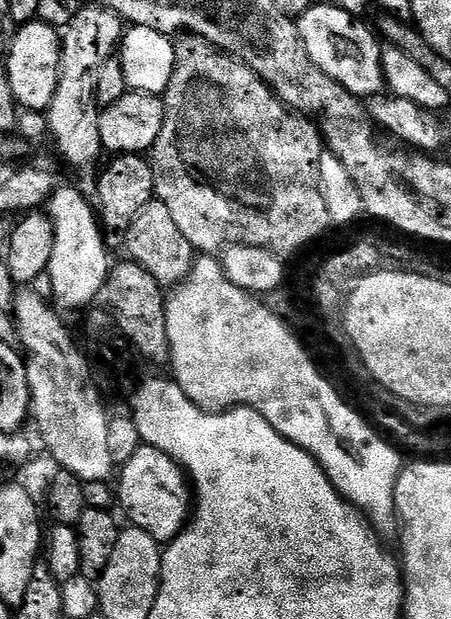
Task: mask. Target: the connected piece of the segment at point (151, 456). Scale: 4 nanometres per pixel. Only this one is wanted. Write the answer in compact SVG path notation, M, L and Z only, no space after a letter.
M141 446L132 458L119 469L118 504L128 515L127 523L133 528L146 530L150 538L161 542L171 542L190 519L194 508L194 492L189 477L183 468L162 450Z

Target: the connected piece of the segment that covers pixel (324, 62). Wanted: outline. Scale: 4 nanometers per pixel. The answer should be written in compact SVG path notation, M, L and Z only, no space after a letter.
M316 2L300 16L298 29L310 62L314 62L322 74L334 78L334 82L357 98L375 98L386 88L380 62L381 45L377 33L373 29L371 32L364 22L338 6Z

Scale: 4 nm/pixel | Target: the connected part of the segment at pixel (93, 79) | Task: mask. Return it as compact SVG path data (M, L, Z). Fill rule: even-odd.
M81 7L80 13L63 29L60 42L60 77L54 98L46 113L50 140L56 143L60 156L72 168L92 168L102 156L104 147L98 134L101 107L96 103L98 70L113 59L126 31L125 21L109 8Z

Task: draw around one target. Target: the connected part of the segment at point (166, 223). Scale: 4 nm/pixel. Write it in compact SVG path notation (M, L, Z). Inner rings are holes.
M155 198L146 202L138 218L130 222L130 230L122 237L122 244L128 247L127 255L130 259L142 266L142 270L146 270L146 274L151 274L165 290L175 288L186 279L194 263L194 250L190 242L186 242L182 230L178 230L166 202Z

